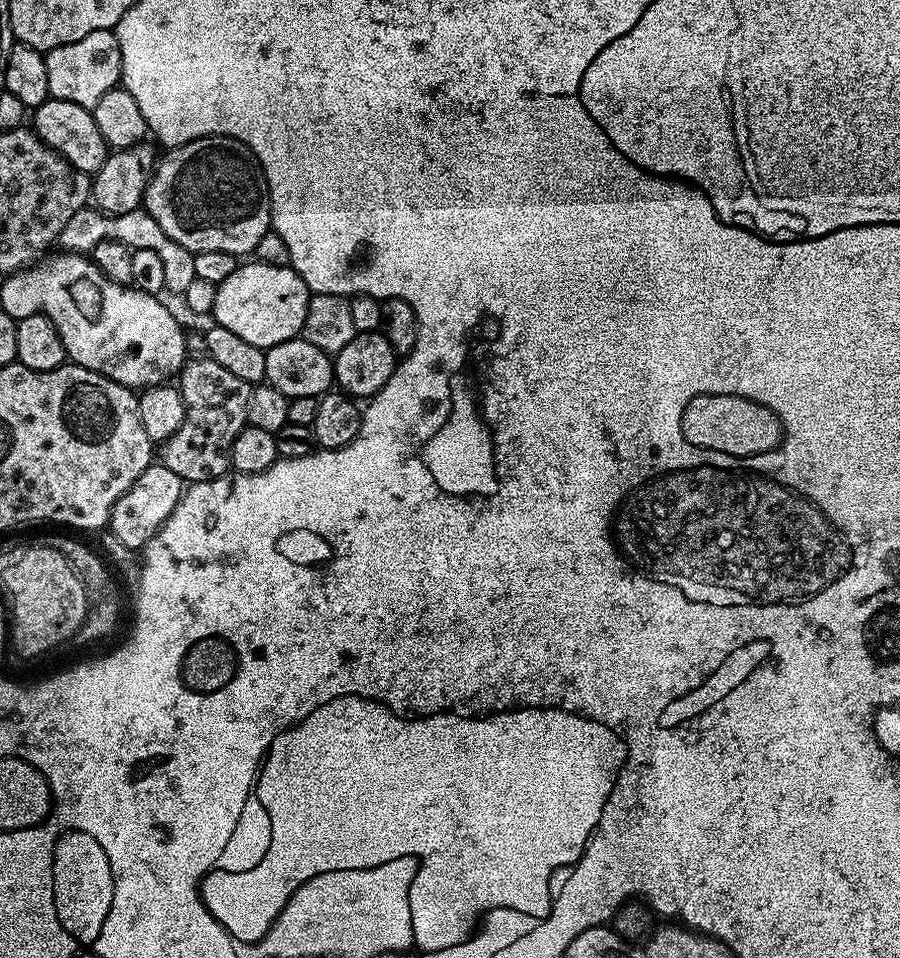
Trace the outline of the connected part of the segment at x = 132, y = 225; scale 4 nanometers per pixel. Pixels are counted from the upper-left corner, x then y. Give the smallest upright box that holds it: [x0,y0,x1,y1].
[58,206,196,294]

